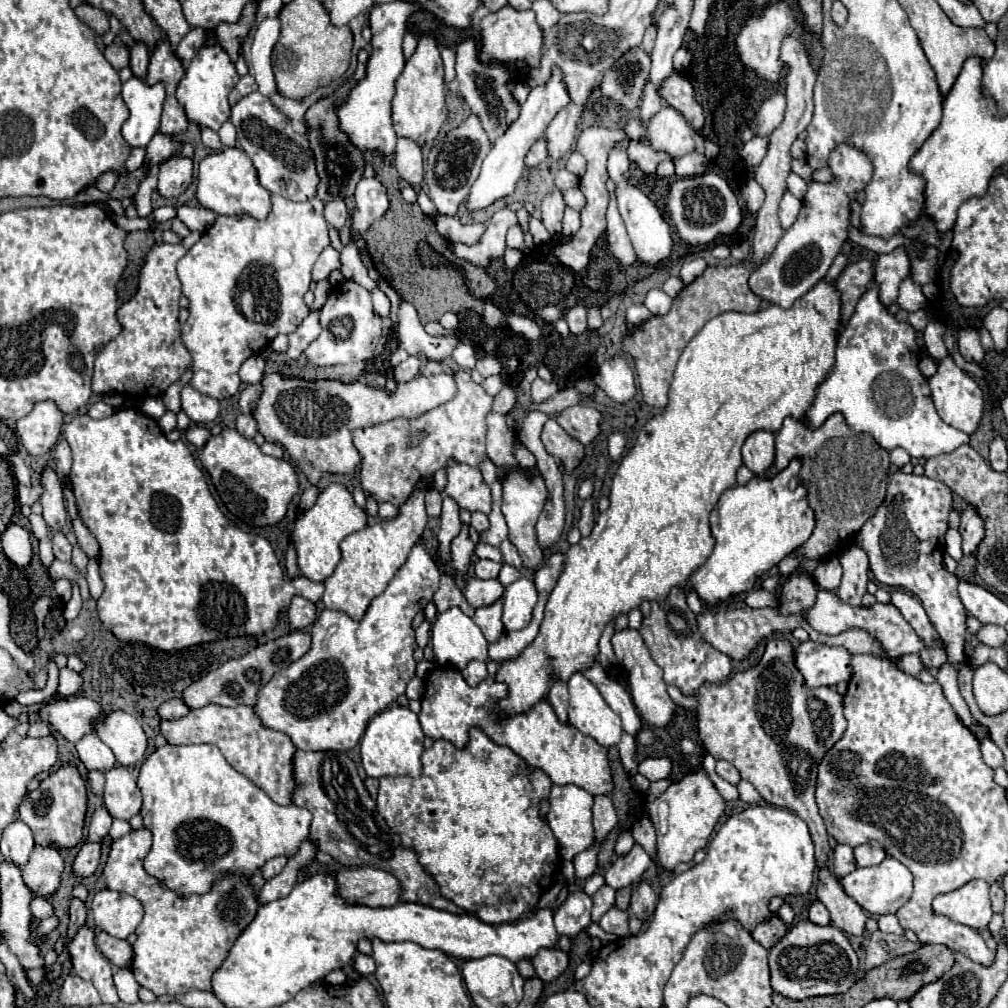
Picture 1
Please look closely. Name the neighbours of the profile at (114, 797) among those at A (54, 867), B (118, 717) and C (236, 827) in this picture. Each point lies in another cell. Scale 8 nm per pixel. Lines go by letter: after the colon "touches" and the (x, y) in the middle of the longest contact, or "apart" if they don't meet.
A: apart
B: touches (124, 765)
C: touches (139, 792)

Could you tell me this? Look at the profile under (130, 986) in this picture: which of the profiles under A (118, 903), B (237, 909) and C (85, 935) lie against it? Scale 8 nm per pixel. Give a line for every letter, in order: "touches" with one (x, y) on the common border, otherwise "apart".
A: apart
B: touches (134, 976)
C: touches (115, 985)

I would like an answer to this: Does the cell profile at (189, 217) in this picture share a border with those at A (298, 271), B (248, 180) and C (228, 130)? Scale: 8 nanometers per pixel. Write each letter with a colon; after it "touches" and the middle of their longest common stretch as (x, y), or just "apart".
A: touches (211, 225)
B: touches (209, 209)
C: apart

